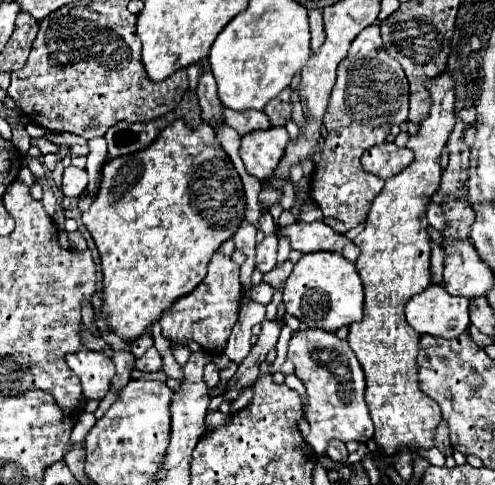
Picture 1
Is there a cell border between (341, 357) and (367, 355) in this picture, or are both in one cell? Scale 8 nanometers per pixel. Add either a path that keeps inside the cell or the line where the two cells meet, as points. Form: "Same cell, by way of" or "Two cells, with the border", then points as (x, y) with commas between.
Two cells, with the border (347, 340), (350, 349), (354, 351), (354, 355), (358, 358), (365, 375), (366, 388), (364, 397), (372, 423), (374, 424), (373, 435)

